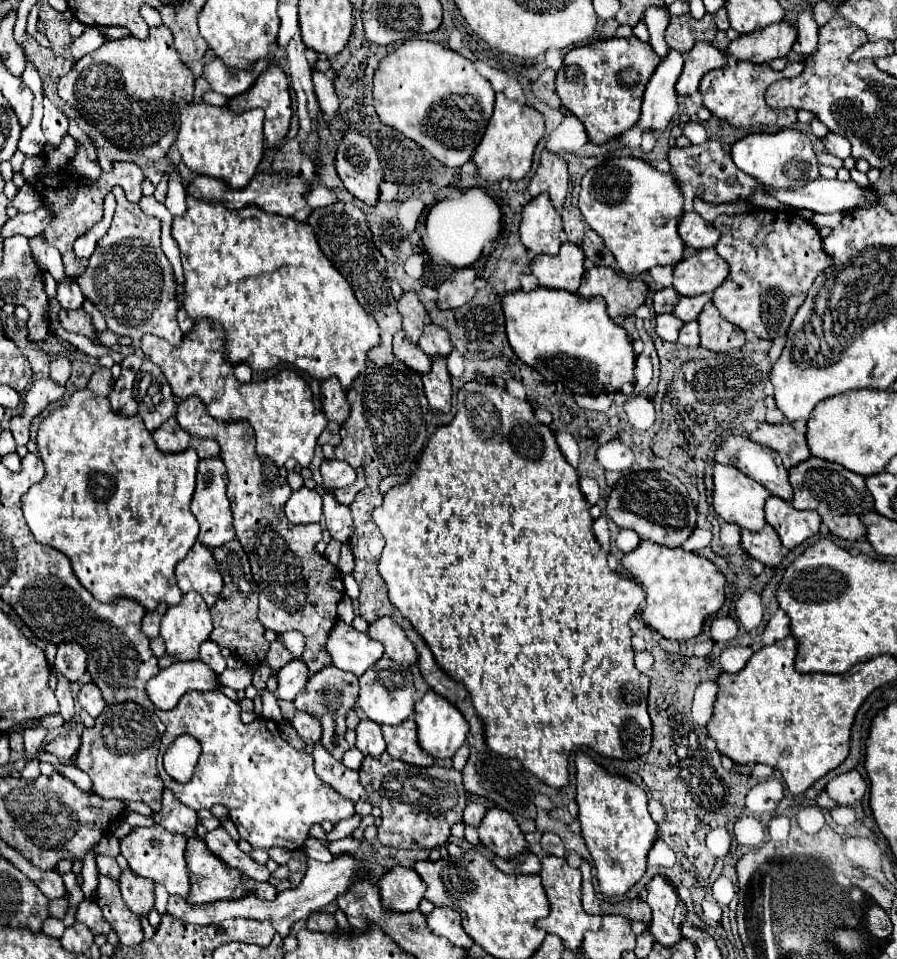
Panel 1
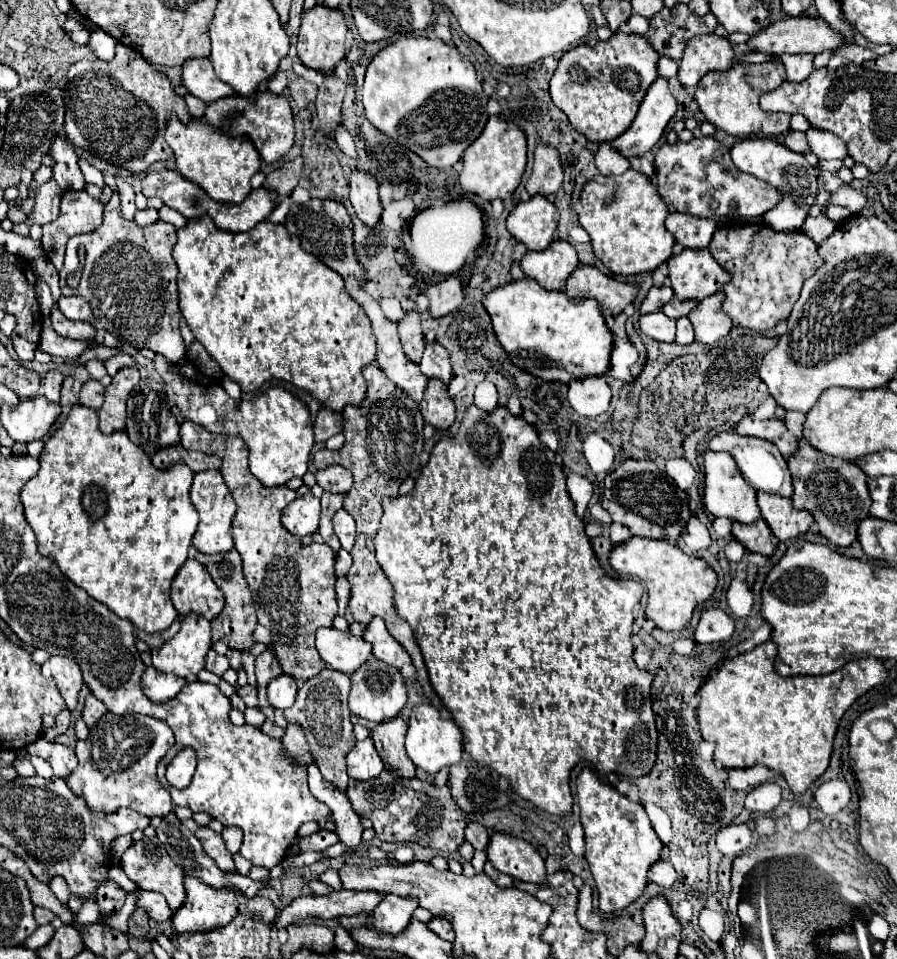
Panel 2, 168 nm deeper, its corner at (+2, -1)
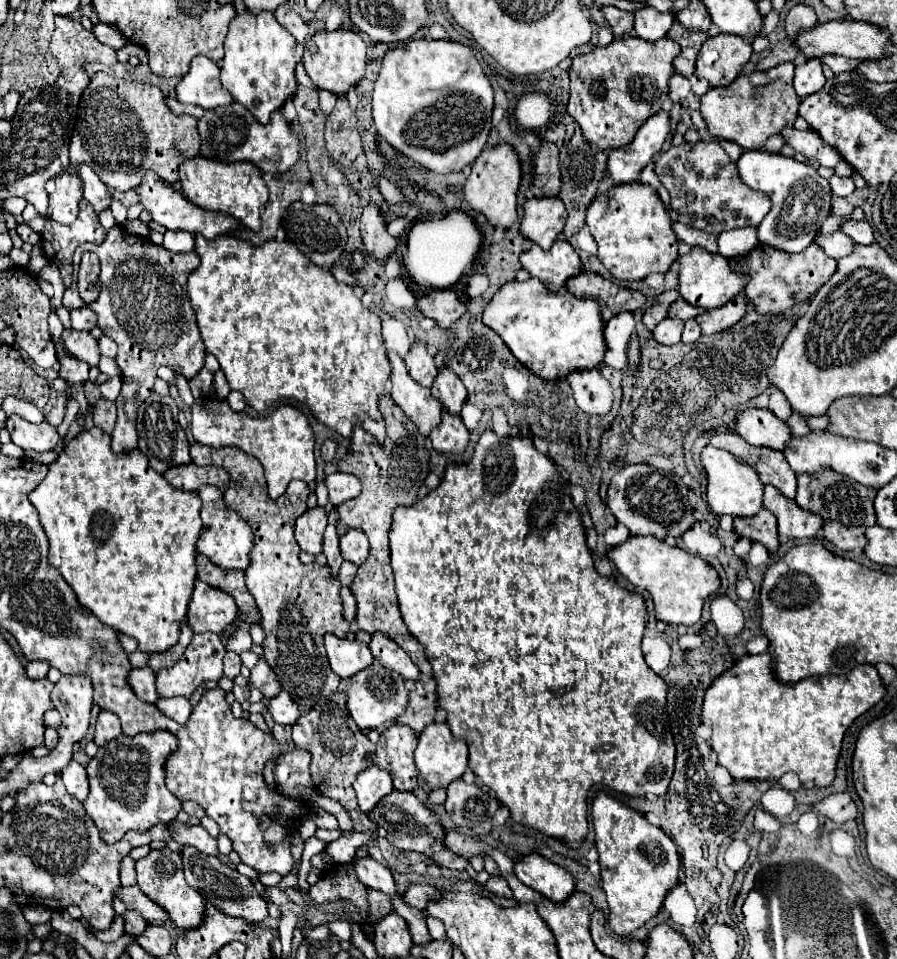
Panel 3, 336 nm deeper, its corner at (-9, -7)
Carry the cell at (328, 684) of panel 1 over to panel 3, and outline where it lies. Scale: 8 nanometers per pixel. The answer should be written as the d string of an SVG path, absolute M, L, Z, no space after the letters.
M344 690L332 692L328 700L322 700L320 704L316 704L316 708L304 712L298 718L298 722L292 726L292 740L298 748L312 752L310 772L316 790L324 796L338 800L346 810L356 810L358 804L356 804L356 792L352 788L352 782L358 776L358 772L372 766L376 746L354 724L352 716L348 716Z

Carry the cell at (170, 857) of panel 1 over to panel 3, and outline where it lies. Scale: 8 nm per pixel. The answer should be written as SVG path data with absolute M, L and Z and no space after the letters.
M170 848L150 850L148 856L136 860L136 878L138 878L138 886L142 888L142 892L148 898L152 898L156 904L160 904L170 914L170 920L178 928L190 930L190 928L196 928L202 924L204 898L192 886L188 886L188 882L184 880L182 860L180 860L178 852L172 852Z

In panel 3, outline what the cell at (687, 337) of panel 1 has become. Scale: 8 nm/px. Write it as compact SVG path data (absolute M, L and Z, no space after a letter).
M688 320L688 322L686 322L686 328L684 328L684 332L682 332L682 342L692 344L692 342L696 342L698 338L700 338L700 326L698 326L698 322L696 322L696 320Z

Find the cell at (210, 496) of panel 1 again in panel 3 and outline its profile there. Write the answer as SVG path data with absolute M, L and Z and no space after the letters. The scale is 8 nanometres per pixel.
M204 486L198 490L198 496L202 500L202 522L204 528L200 532L200 538L196 542L196 548L200 554L208 556L214 564L222 566L222 568L240 568L246 570L248 568L248 552L252 548L252 530L250 524L242 518L236 516L226 504L224 504L224 496L220 492L220 488L216 486Z

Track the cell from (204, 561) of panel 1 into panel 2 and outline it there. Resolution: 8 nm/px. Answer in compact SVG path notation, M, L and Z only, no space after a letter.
M189 558L175 576L171 586L171 600L181 618L187 614L197 614L213 620L225 606L221 590L209 578L209 572L193 558Z

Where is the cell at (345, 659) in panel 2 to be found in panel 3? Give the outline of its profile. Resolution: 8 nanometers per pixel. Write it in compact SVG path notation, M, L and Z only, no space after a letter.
M326 634L324 646L330 666L340 678L350 678L374 662L368 644L362 644L358 640L346 640L346 638L342 640L338 636Z

